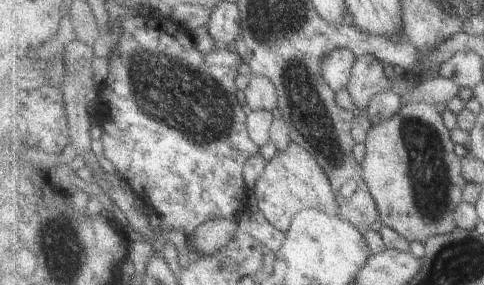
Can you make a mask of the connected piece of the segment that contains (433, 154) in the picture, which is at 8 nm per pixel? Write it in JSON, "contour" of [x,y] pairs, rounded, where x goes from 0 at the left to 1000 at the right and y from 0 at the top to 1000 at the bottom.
{"contour":[[[874,351],[831,368],[833,379],[808,421],[771,432],[752,502],[750,621],[781,712],[785,782],[812,800],[839,842],[866,846],[876,863],[886,835],[938,814],[946,800],[938,772],[940,737],[959,709],[955,677],[967,639],[957,625],[955,568],[940,537],[932,456],[919,442],[903,372]]]}

